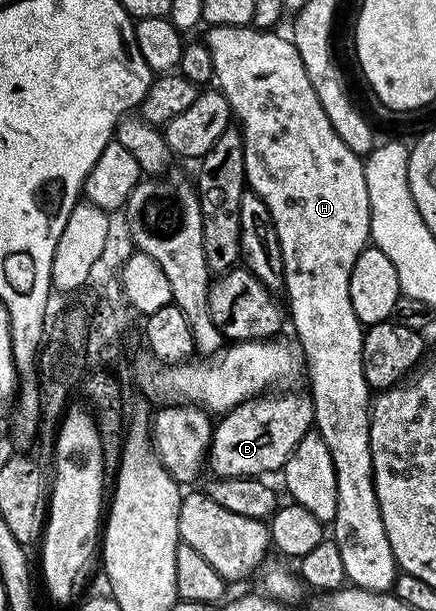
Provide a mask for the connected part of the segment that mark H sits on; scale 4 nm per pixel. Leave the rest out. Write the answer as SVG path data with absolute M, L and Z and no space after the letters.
M208 26L206 41L210 48L210 56L214 59L214 82L220 93L226 96L233 115L240 118L239 125L244 135L244 151L246 152L247 189L253 190L260 199L270 208L270 216L274 220L274 228L278 232L278 244L282 248L284 261L284 290L288 294L287 309L290 311L290 326L296 329L295 341L302 347L306 361L306 378L312 381L310 397L313 404L315 418L314 430L321 440L330 448L330 460L334 460L334 472L338 484L338 504L330 523L330 536L338 544L340 553L340 568L343 577L353 586L360 586L363 590L376 590L388 592L395 587L398 567L396 557L390 548L390 540L386 536L386 528L382 520L382 512L376 495L376 485L372 479L372 453L370 452L370 424L372 423L372 399L370 387L366 376L362 372L362 344L364 343L365 327L358 320L354 312L354 304L350 304L350 272L354 272L354 260L369 245L372 229L370 228L370 196L366 192L366 176L361 155L350 152L346 144L342 144L342 136L334 132L330 120L326 120L326 112L322 112L322 104L318 104L318 96L314 92L314 84L310 84L310 76L306 76L306 68L302 64L302 56L298 56L298 48L293 44L291 37L284 38L280 32L272 30L257 30L255 26Z

